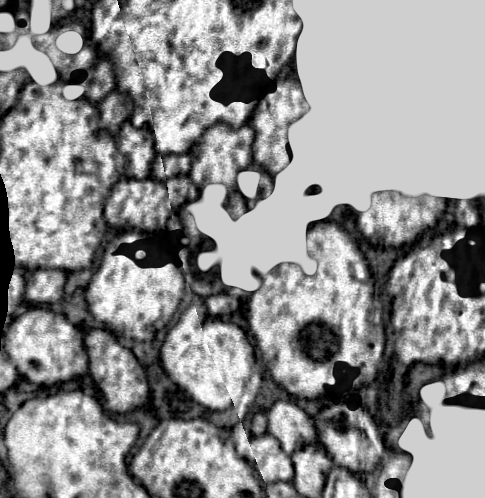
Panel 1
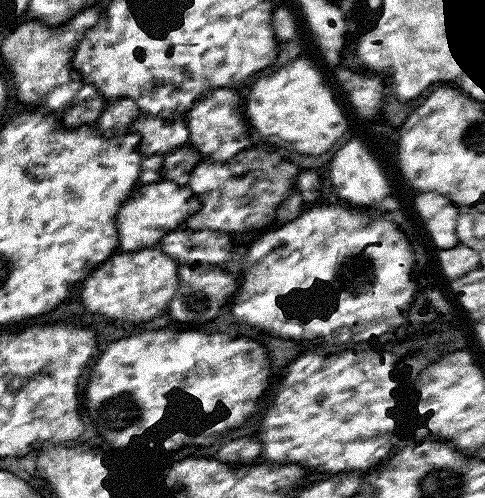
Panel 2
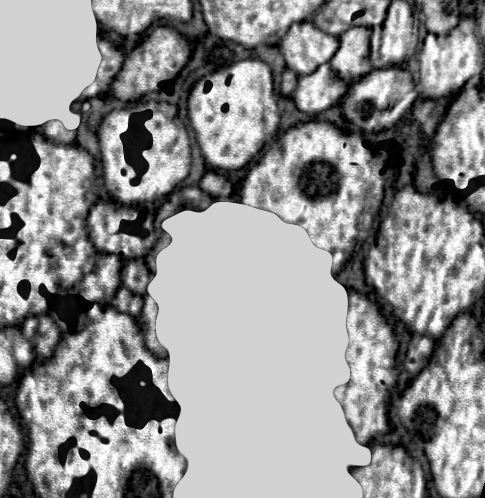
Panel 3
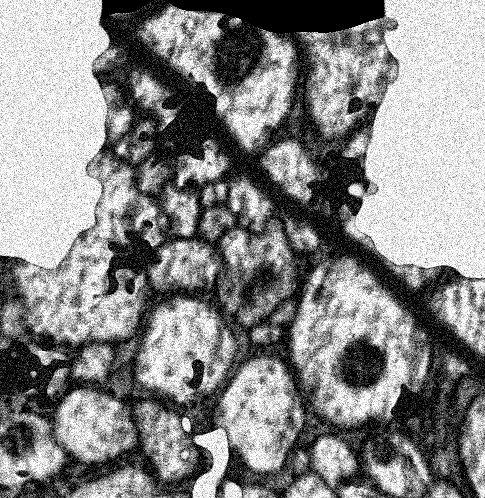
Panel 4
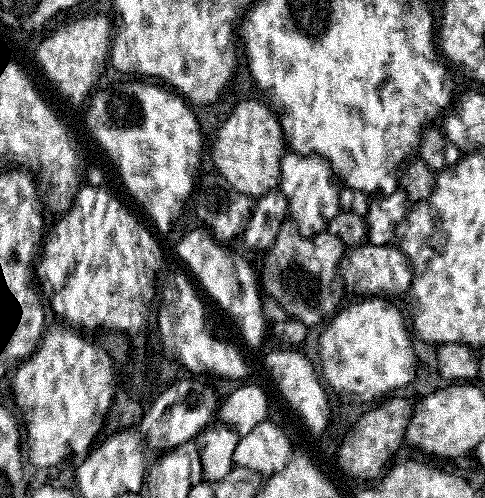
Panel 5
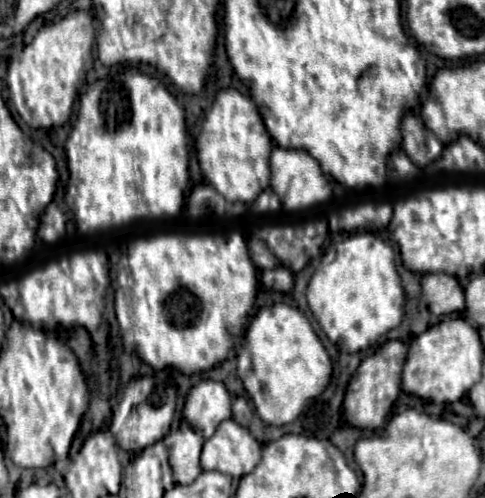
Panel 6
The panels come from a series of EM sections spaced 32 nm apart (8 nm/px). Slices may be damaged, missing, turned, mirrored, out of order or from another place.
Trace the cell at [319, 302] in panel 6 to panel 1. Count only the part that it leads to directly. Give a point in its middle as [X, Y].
[137, 285]

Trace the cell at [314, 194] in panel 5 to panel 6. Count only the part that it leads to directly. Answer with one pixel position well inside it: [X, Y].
[297, 179]

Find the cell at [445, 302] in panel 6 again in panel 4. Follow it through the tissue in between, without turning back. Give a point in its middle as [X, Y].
[93, 362]

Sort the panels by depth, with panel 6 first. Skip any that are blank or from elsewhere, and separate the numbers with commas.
6, 2, 4, 5, 3, 1

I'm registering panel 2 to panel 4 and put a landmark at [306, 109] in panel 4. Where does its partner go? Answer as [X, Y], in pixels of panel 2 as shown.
[59, 322]

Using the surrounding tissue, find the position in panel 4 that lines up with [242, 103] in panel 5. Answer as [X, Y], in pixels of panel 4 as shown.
[295, 140]

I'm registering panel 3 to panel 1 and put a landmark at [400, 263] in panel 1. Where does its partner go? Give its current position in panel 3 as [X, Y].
[372, 280]

